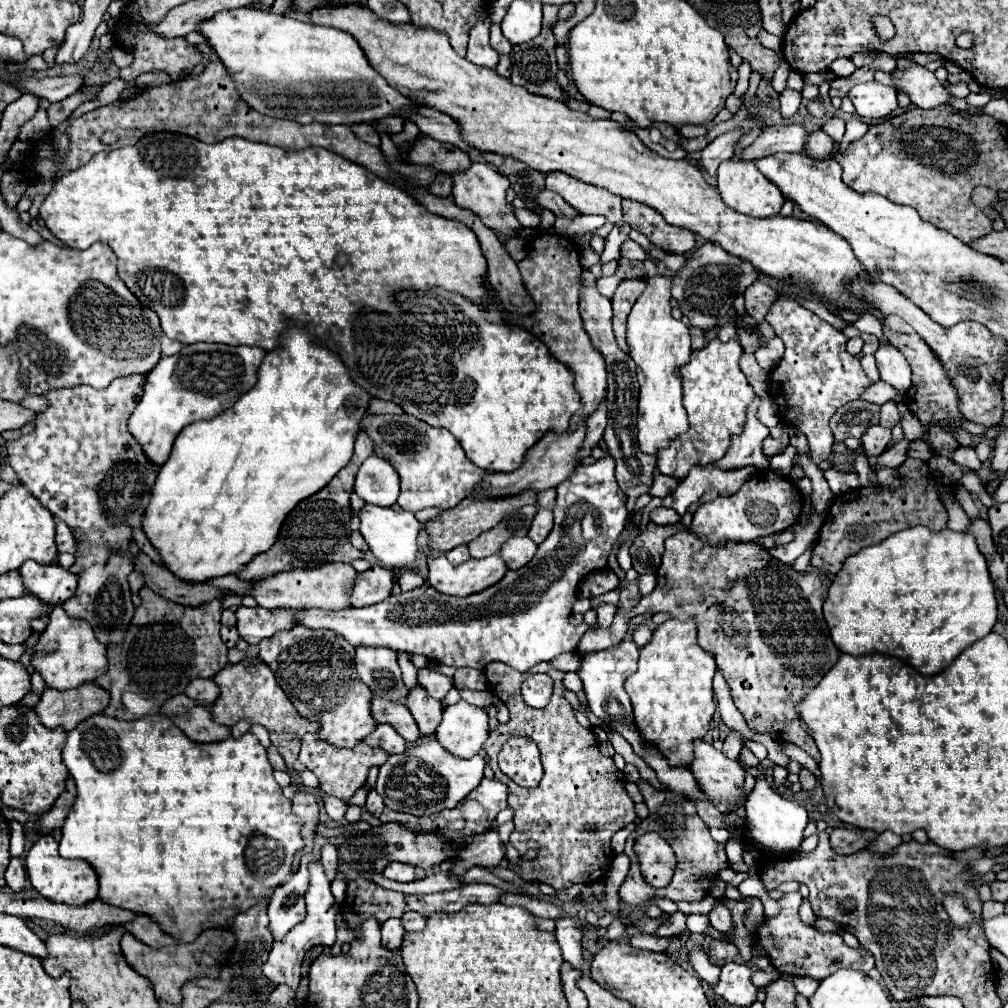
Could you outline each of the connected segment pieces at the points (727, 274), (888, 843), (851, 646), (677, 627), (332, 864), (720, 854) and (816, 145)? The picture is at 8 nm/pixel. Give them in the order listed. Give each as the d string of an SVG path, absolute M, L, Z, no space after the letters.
M707 242L697 248L695 254L689 256L685 266L677 272L673 278L671 296L679 302L679 308L689 318L691 326L711 330L717 326L719 318L727 318L731 314L731 296L743 294L745 288L757 280L757 274L759 272L749 262L727 254L717 244Z
M883 832L883 834L879 834L877 836L877 842L875 844L871 844L869 846L869 850L877 850L877 852L881 852L881 854L889 854L893 848L897 848L901 844L901 836L897 836L897 834L893 834L893 832Z
M913 526L849 556L829 590L823 604L823 616L831 630L831 638L841 652L853 656L889 652L891 656L913 664L921 674L931 676L945 670L967 646L993 630L993 624L997 622L997 602L987 560L979 552L973 534L949 528L933 532L925 526Z
M693 618L665 620L661 626L657 626L653 630L653 638L649 640L649 644L639 648L639 668L625 682L625 690L633 704L637 728L641 730L645 740L649 740L661 748L661 752L669 758L669 764L689 766L689 760L693 760L693 740L703 738L709 730L709 722L717 708L717 704L713 700L713 690L711 690L713 674L715 674L713 654L705 652L697 644L697 624Z
M325 844L321 848L321 862L323 862L323 868L329 876L329 880L335 878L335 870L337 870L337 864L339 864L339 856L337 856L337 848L333 844Z
M643 778L637 782L637 786L639 786L639 790L643 794L643 800L647 804L647 808L649 808L649 822L646 819L643 820L636 831L649 829L659 832L673 846L675 856L677 856L677 868L675 868L675 876L669 882L669 886L653 888L653 886L645 884L645 880L643 880L643 876L639 872L638 857L633 848L638 835L633 832L627 838L624 849L624 852L627 852L629 858L631 858L631 870L629 870L625 882L619 888L619 898L623 902L629 902L629 904L643 904L651 896L669 898L673 902L679 902L679 900L689 900L689 902L703 900L705 894L711 888L711 882L713 882L717 870L729 866L725 850L723 850L723 844L717 844L711 838L707 824L699 818L699 814L695 810L695 804L691 804L691 800L687 800L681 794L675 794L671 790L659 790L659 788L651 786Z
M815 130L809 134L807 144L805 144L805 152L809 158L825 160L833 154L833 150L835 150L835 142L823 130Z

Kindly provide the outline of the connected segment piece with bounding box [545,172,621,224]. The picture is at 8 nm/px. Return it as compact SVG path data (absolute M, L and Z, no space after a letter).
M565 172L545 174L545 186L557 192L581 214L603 214L609 222L621 222L621 198L599 186L585 184Z

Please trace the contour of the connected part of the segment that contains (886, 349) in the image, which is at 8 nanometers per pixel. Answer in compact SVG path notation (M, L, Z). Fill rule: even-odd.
M889 344L889 346L879 346L875 358L877 358L877 370L881 380L891 384L901 396L905 396L911 384L911 368L905 356L895 346Z

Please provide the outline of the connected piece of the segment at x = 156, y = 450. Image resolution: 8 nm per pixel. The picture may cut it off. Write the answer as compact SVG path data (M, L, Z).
M189 344L173 356L163 356L153 372L147 374L145 394L129 418L129 432L143 446L147 458L155 464L167 462L177 434L197 422L207 420L231 408L241 394L257 382L257 368L265 356L263 348L227 346L227 344Z

